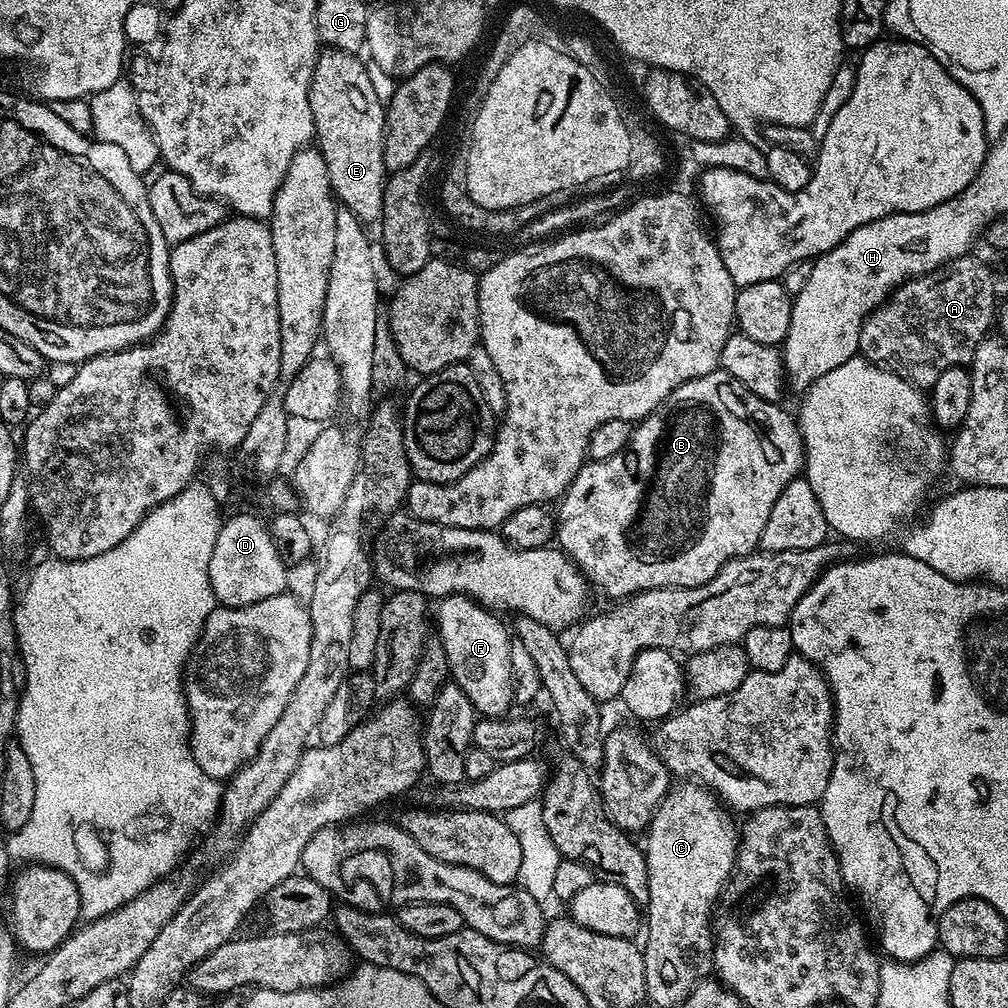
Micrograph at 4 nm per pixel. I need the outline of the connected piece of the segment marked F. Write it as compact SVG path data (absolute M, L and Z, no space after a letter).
M445 596L439 604L440 609L434 612L434 624L440 627L438 641L445 650L451 679L465 692L481 717L507 717L514 708L514 697L510 666L513 641L506 624L496 617L499 615L495 611L468 596Z

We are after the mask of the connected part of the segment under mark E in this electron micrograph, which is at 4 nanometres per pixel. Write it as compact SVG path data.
M323 49L316 57L314 74L310 82L310 112L314 122L316 146L326 162L333 195L339 203L348 208L364 224L376 221L384 213L384 188L388 171L384 162L384 128L387 124L387 111L384 101L371 85L367 63L352 52Z

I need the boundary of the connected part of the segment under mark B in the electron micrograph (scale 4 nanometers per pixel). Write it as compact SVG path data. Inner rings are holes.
M717 370L706 374L702 378L694 378L693 380L687 380L682 386L678 386L670 393L667 400L664 401L660 407L655 408L650 415L644 417L639 421L632 429L632 437L628 443L627 448L624 449L621 455L614 458L606 458L605 460L588 460L578 470L578 474L574 478L574 482L564 491L564 495L560 497L558 501L558 541L559 547L572 559L576 567L584 573L585 577L593 585L596 584L605 592L608 596L620 596L616 598L627 598L638 592L649 592L652 588L693 588L694 586L702 586L706 582L710 582L710 578L714 578L720 572L720 567L723 564L728 563L729 560L736 560L739 556L750 556L753 552L760 548L760 539L762 538L762 530L766 530L766 518L770 518L770 510L774 510L774 502L778 502L778 494L782 494L782 490L786 490L786 486L790 486L790 482L797 479L803 473L804 470L804 439L800 433L800 425L797 417L792 416L786 409L780 408L779 403L763 400L758 398L758 394L754 394L750 390L746 390L746 386L742 386L742 382L738 382L738 378L734 378L730 373Z

